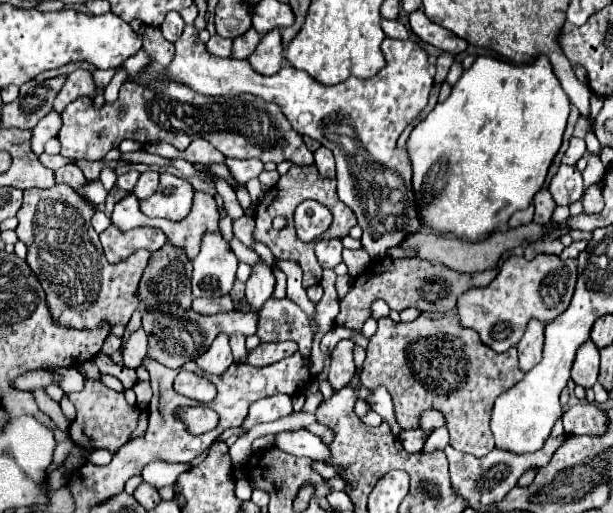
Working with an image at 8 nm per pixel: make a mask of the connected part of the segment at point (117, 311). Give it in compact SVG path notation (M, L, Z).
M55 184L49 190L23 192L23 206L17 212L17 238L27 246L27 264L37 274L53 310L53 318L63 326L93 328L103 320L109 324L127 324L137 308L137 286L151 252L139 250L125 262L109 264L101 254L99 236L91 226L95 208L85 202L67 184Z

